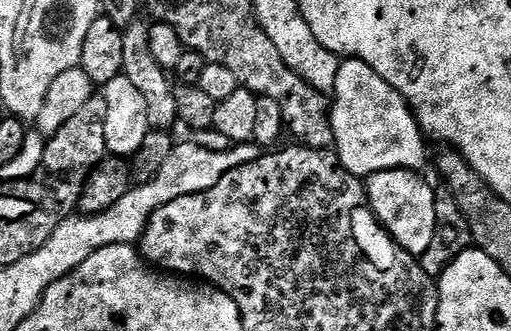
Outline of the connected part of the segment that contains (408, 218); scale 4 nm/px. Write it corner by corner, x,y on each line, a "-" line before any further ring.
385,170
365,179
366,201
382,229
394,243
410,254
421,256
432,244
432,232
436,232
435,187
422,179
421,173
412,170

